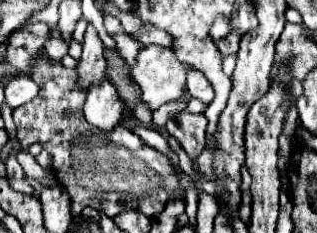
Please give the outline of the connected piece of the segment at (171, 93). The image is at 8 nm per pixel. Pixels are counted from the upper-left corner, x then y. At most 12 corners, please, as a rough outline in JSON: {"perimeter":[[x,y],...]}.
{"perimeter":[[171,49],[139,51],[131,79],[155,111],[183,95],[189,69]]}

